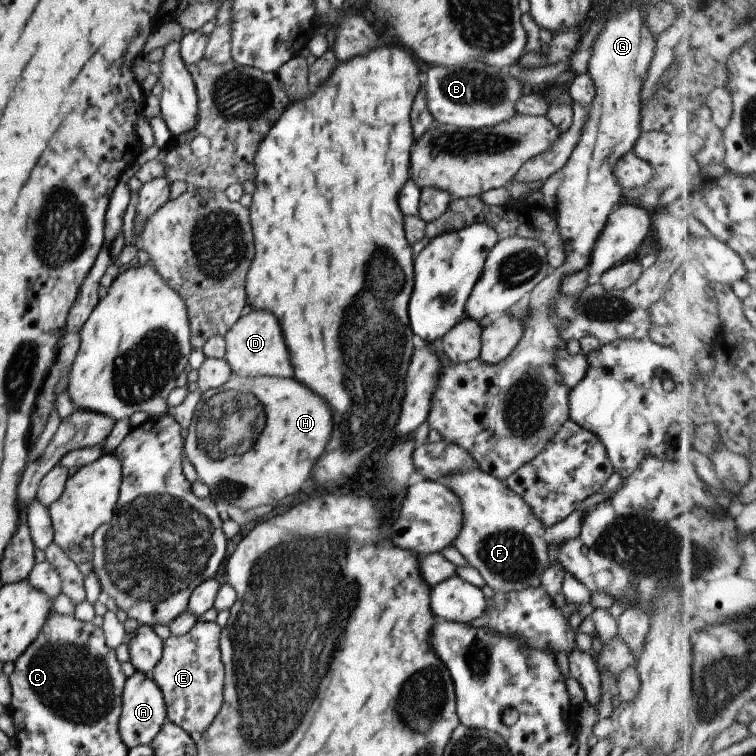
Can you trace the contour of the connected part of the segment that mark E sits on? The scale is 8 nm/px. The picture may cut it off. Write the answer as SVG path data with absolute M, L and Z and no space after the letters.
M199 619L186 634L171 634L164 640L160 662L154 672L150 672L164 695L167 720L193 737L201 735L214 722L223 703L225 668L219 648L221 632L222 628L216 622Z

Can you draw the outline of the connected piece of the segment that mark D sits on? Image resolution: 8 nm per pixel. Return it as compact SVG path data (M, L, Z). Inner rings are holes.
M253 310L246 316L240 317L236 324L225 334L226 362L234 374L241 377L259 377L262 375L292 378L294 368L290 362L290 354L286 341L282 336L282 328L278 318L266 310Z

